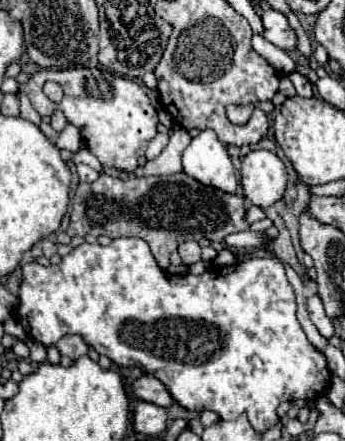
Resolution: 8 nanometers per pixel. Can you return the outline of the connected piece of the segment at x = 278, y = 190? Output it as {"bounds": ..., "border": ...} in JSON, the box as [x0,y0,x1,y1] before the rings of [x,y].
{"bounds":[241,151,287,207],"border":[[[251,151],[241,163],[241,187],[245,199],[257,207],[269,207],[285,193],[287,171],[283,161],[271,151]]]}

